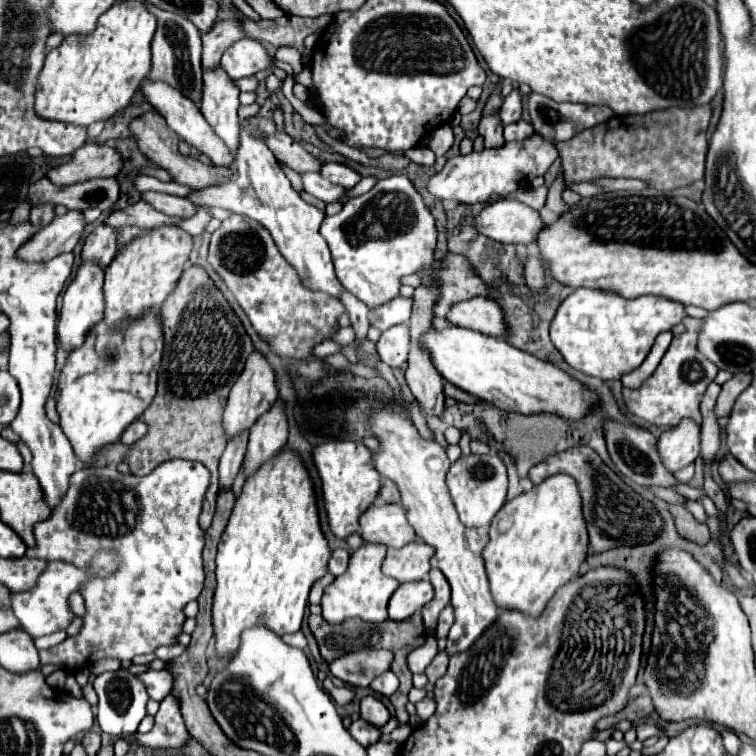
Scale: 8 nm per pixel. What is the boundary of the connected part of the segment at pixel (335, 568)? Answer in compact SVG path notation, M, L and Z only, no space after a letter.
M335 549L331 555L331 561L329 561L329 573L333 573L335 577L345 573L347 563L349 563L349 551L347 549Z

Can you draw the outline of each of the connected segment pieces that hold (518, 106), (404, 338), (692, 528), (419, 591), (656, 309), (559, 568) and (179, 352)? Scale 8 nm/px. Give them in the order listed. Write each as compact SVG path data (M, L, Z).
M513 89L509 97L505 97L503 105L501 105L501 121L503 125L507 123L515 123L521 119L521 113L523 113L523 103L521 103L521 91L519 89Z
M405 323L383 331L377 341L377 353L389 367L401 367L409 355L409 327Z
M669 505L669 511L675 519L677 533L683 539L689 539L697 545L707 545L709 543L709 527L699 523L683 505Z
M429 581L401 583L401 587L389 599L389 617L393 621L403 621L419 611L425 603L433 599L433 587Z
M579 287L559 305L557 315L551 321L551 341L573 369L603 381L621 379L645 361L655 337L663 331L671 331L683 317L683 305L657 295L623 299L611 291Z
M553 475L531 491L507 501L491 521L489 543L483 551L491 595L499 609L541 615L553 593L579 575L589 539L583 523L581 499L571 475Z
M189 265L175 285L175 291L167 297L163 307L163 333L165 349L159 369L157 395L139 417L147 423L147 435L131 445L125 461L137 477L151 473L157 465L175 457L203 463L211 473L211 483L207 489L207 499L203 499L199 523L201 529L207 531L211 527L219 491L217 465L227 445L227 435L223 431L223 409L235 379L253 351L253 345L225 295L219 287L215 287L215 281L201 265Z

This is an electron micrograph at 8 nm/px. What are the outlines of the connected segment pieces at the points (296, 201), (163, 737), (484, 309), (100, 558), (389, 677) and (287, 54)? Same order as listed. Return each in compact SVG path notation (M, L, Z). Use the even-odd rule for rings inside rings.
M247 117L245 123L247 125L243 125L243 135L239 139L239 151L237 151L237 175L231 179L231 183L223 183L217 189L205 187L203 191L195 193L191 201L195 205L203 203L209 207L231 209L233 213L259 221L271 233L283 257L291 265L295 265L299 277L303 279L303 283L309 289L325 291L333 297L339 297L339 293L343 291L343 285L335 277L333 263L331 263L331 251L327 247L327 241L319 233L323 213L299 197L299 193L291 187L275 155L269 151L265 143L267 135L273 135L277 131L275 121L269 117ZM255 129L259 129L263 135L255 137L253 135Z
M167 695L161 701L161 707L155 715L155 725L147 735L133 735L133 739L139 745L151 747L151 749L183 749L189 733L185 729L179 701L175 695Z
M473 297L469 301L461 301L451 307L447 319L457 327L475 329L485 335L505 337L507 323L503 323L503 311L495 301Z
M99 553L93 559L89 569L77 569L77 567L63 561L48 562L45 573L39 577L39 583L37 583L35 589L23 591L23 593L13 593L13 603L11 603L13 613L33 639L37 639L41 635L55 633L59 629L67 629L67 625L73 619L73 613L71 613L71 609L67 605L67 597L73 591L79 591L81 583L87 581L89 577L111 573L111 571L117 569L117 565L119 565L119 559L115 555L111 555L111 553Z
M391 671L379 675L379 677L371 683L371 689L373 689L375 693L379 693L379 695L385 695L385 697L391 697L391 695L397 691L397 687L399 687L399 679L397 679Z
M281 47L281 49L275 53L275 59L287 63L287 65L293 69L294 75L299 74L303 68L301 65L301 53L295 51L293 47Z

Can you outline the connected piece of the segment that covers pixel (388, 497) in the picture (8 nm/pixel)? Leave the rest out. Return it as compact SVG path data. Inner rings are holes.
M383 479L383 487L379 491L379 501L383 501L383 503L397 503L399 497L401 497L399 495L399 487L395 487L393 481Z

